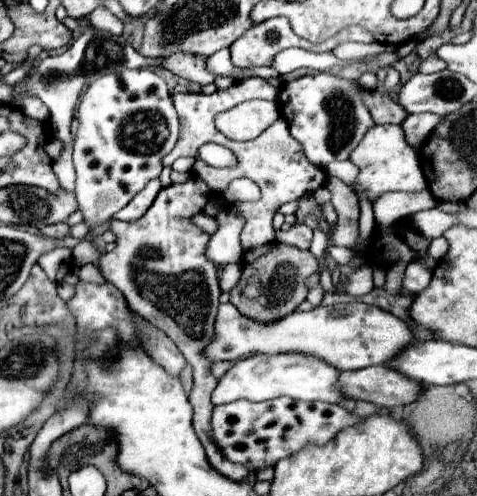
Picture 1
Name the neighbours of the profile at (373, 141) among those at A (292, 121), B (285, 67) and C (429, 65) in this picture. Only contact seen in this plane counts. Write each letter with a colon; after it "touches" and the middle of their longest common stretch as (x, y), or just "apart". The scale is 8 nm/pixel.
A: touches (361, 139)
B: apart
C: apart

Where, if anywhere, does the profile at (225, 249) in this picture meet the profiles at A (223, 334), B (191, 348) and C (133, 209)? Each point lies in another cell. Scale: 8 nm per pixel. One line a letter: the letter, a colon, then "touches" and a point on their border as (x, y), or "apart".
A: apart
B: touches (207, 257)
C: apart

